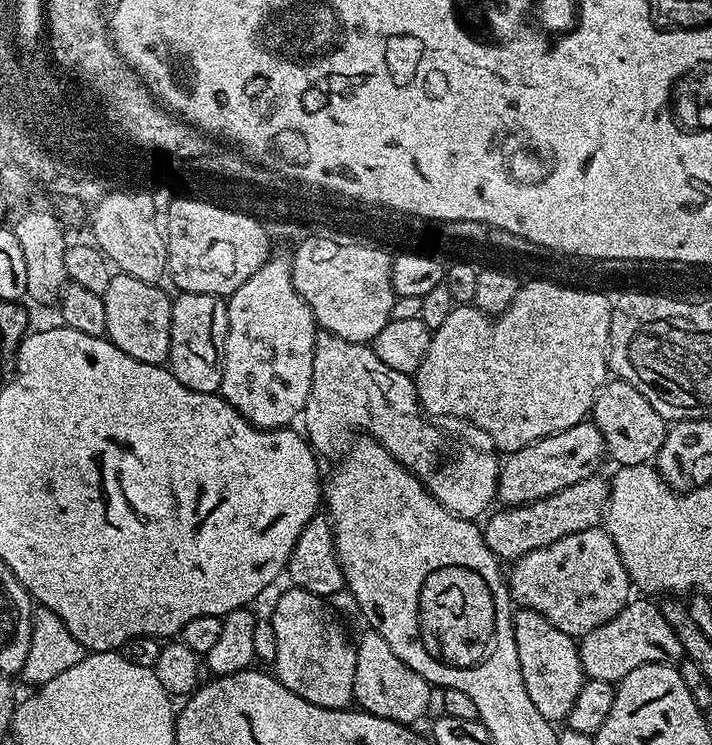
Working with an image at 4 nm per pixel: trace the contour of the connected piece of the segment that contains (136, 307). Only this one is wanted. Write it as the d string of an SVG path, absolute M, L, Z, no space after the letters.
M113 274L110 286L103 294L106 306L107 339L111 340L118 350L138 358L138 362L163 365L170 350L170 314L172 313L171 295L160 289L155 283L139 281L138 278L123 274Z

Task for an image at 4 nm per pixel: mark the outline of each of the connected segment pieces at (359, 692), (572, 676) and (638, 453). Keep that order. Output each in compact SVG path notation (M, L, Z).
M367 630L355 641L356 669L354 670L353 701L363 711L374 714L378 718L390 718L399 724L419 725L419 720L427 717L427 702L433 685L428 683L422 674L414 674L394 650L390 650L390 642L382 638L375 630Z
M535 614L525 615L525 620L513 619L514 642L518 646L518 666L522 666L522 682L526 682L526 694L538 709L542 718L553 722L567 721L570 706L578 698L586 679L580 661L580 649L573 637L562 634L546 618Z
M619 378L609 379L596 393L590 420L602 434L607 455L611 459L613 456L617 460L615 463L620 466L655 461L669 430L662 414L658 414L658 410L654 410L654 406L650 406L650 402L646 402L638 390L634 390L634 386Z

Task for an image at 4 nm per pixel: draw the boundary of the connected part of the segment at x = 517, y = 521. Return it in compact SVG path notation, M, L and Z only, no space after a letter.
M597 474L590 478L582 478L582 482L574 482L574 486L558 490L558 494L538 498L529 504L513 504L501 507L499 509L501 512L493 511L483 521L485 524L482 524L486 546L490 546L497 560L515 562L530 550L538 550L542 546L558 542L558 538L566 534L597 527L603 521L604 510L608 506L610 487L609 481L605 477L603 480L602 476Z

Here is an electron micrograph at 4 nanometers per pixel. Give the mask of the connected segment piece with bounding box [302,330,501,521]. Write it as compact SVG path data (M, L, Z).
M317 331L314 374L310 394L306 398L306 406L302 413L303 420L306 439L317 457L343 457L350 444L348 435L351 432L360 432L356 434L367 434L376 440L401 466L414 473L424 484L426 491L455 516L475 521L476 516L483 517L493 507L491 504L496 500L501 466L501 461L496 460L497 453L491 447L475 448L472 444L455 444L452 440L444 440L439 426L436 425L439 423L429 419L420 407L415 379L407 372L390 370L390 366L386 366L386 362L381 362L378 354L374 354L372 347L367 344L351 344L346 342L346 338L338 338L338 334Z

